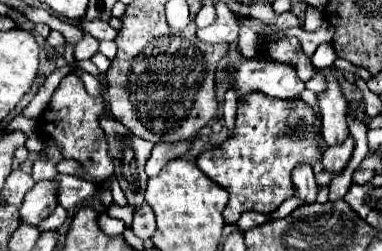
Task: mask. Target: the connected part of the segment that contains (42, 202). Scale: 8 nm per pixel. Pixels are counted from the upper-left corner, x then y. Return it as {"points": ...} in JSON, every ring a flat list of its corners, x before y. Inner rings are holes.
{"points":[[38,181,30,193,26,193,20,217,22,223,40,225,54,209,58,207,58,183,56,181]]}

